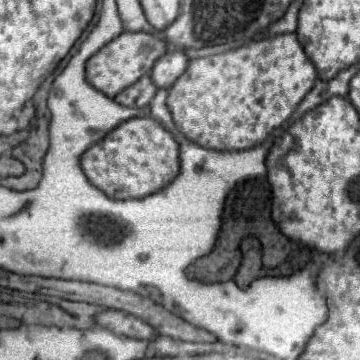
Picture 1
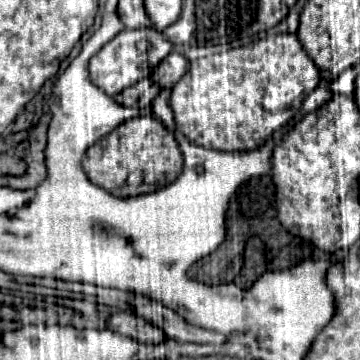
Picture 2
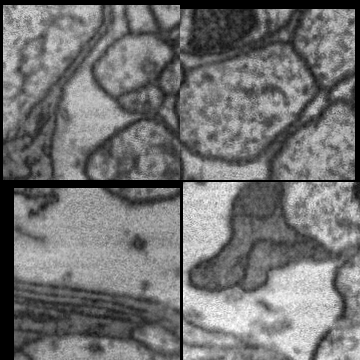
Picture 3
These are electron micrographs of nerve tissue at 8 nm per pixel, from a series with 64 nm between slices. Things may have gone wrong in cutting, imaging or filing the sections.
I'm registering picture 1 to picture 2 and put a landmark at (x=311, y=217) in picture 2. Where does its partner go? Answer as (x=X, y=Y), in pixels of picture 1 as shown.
(x=311, y=217)

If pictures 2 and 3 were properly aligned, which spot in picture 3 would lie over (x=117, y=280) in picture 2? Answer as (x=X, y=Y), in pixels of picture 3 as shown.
(x=131, y=288)

